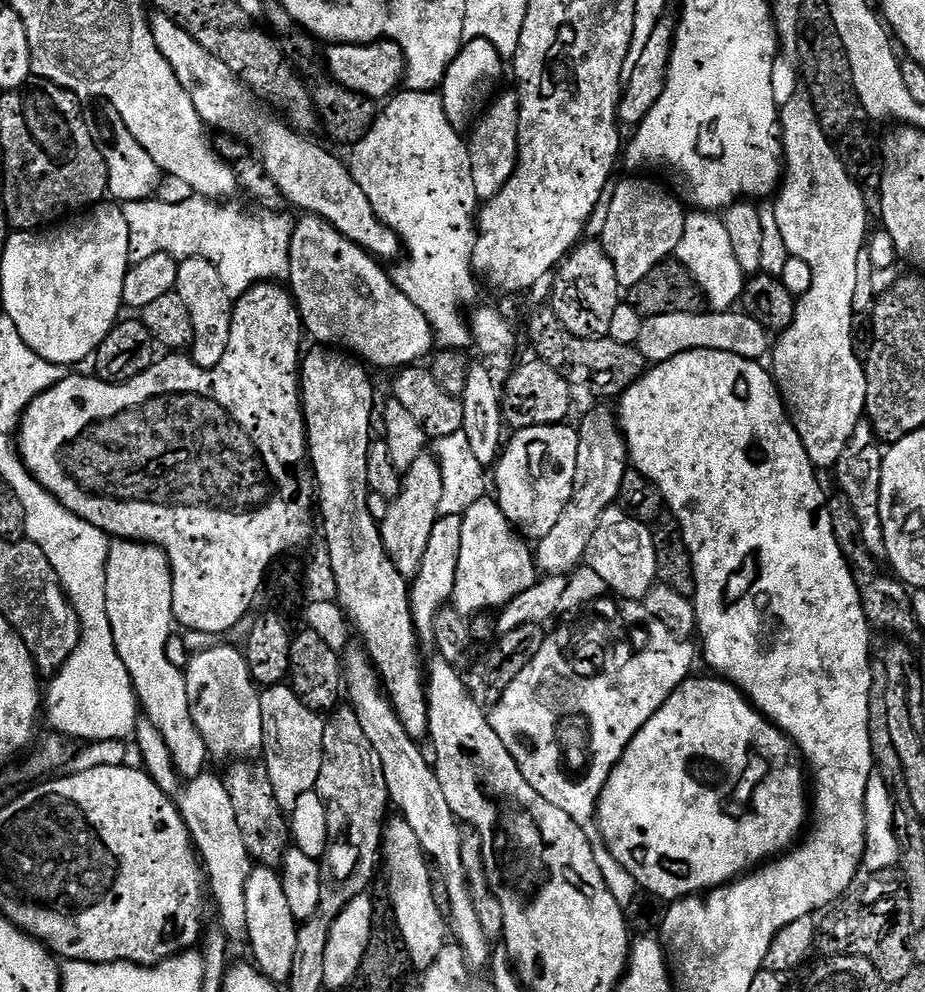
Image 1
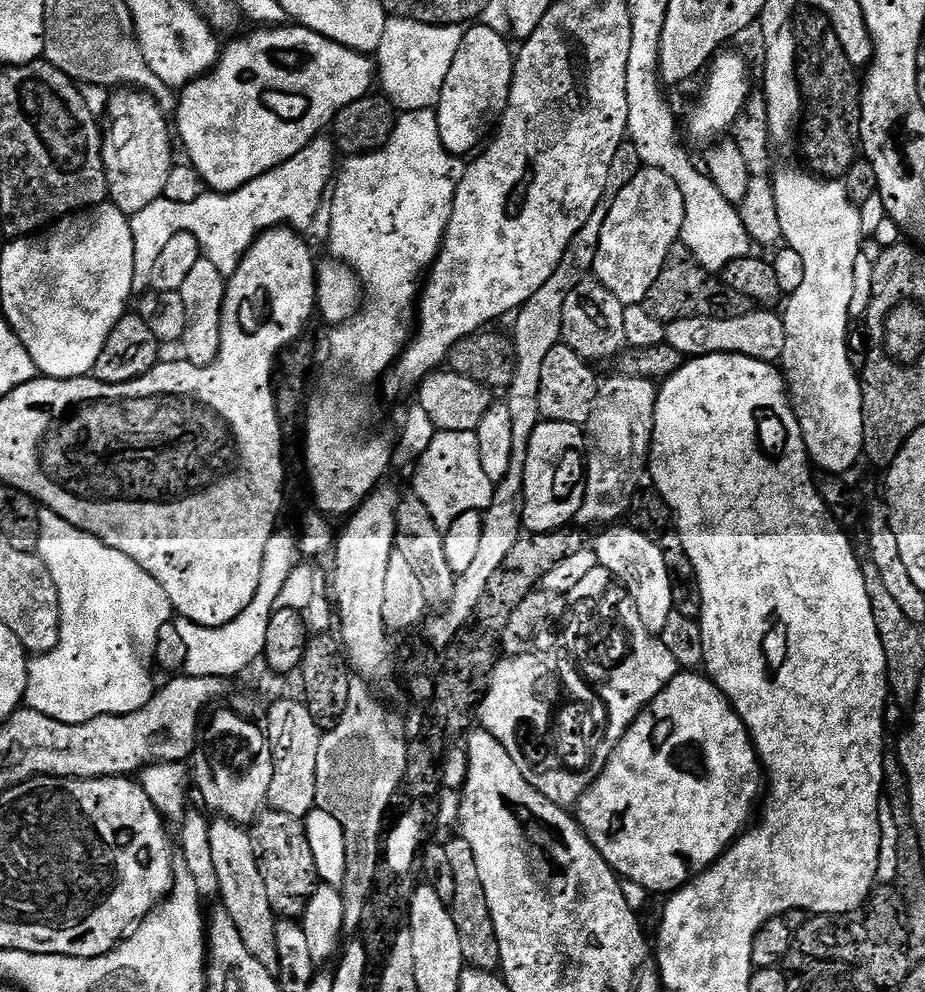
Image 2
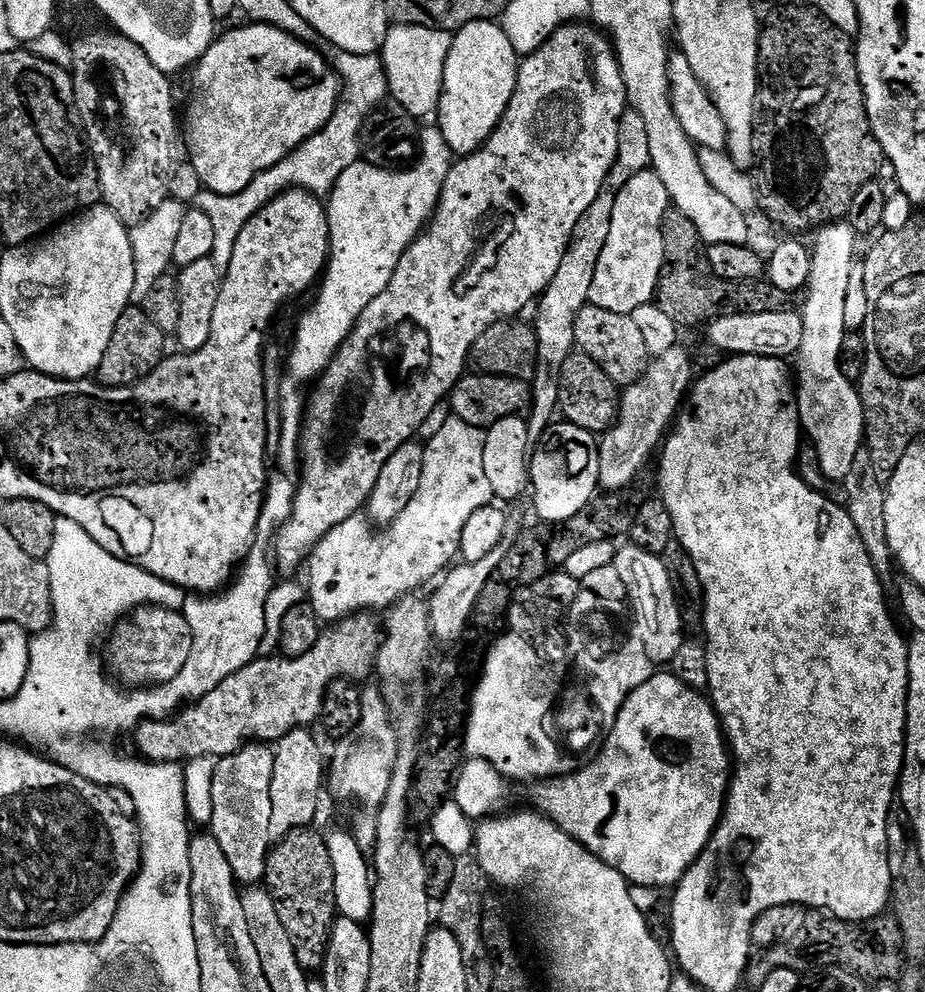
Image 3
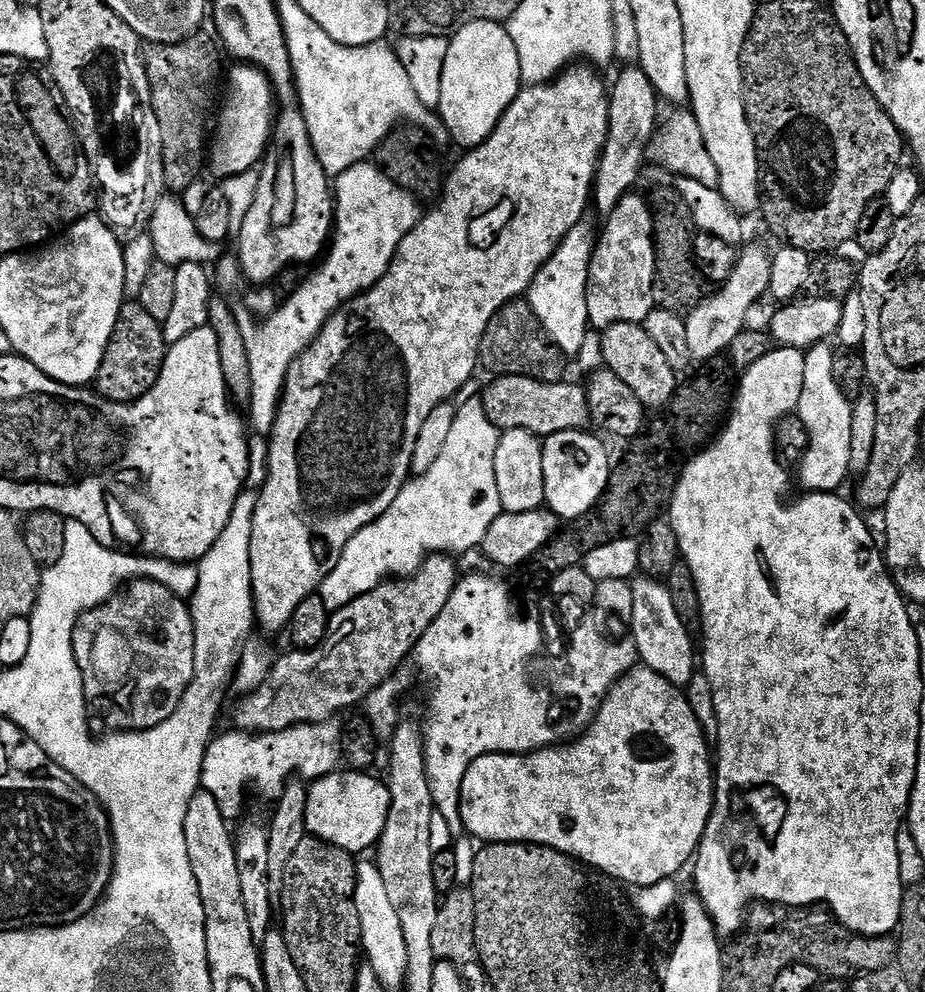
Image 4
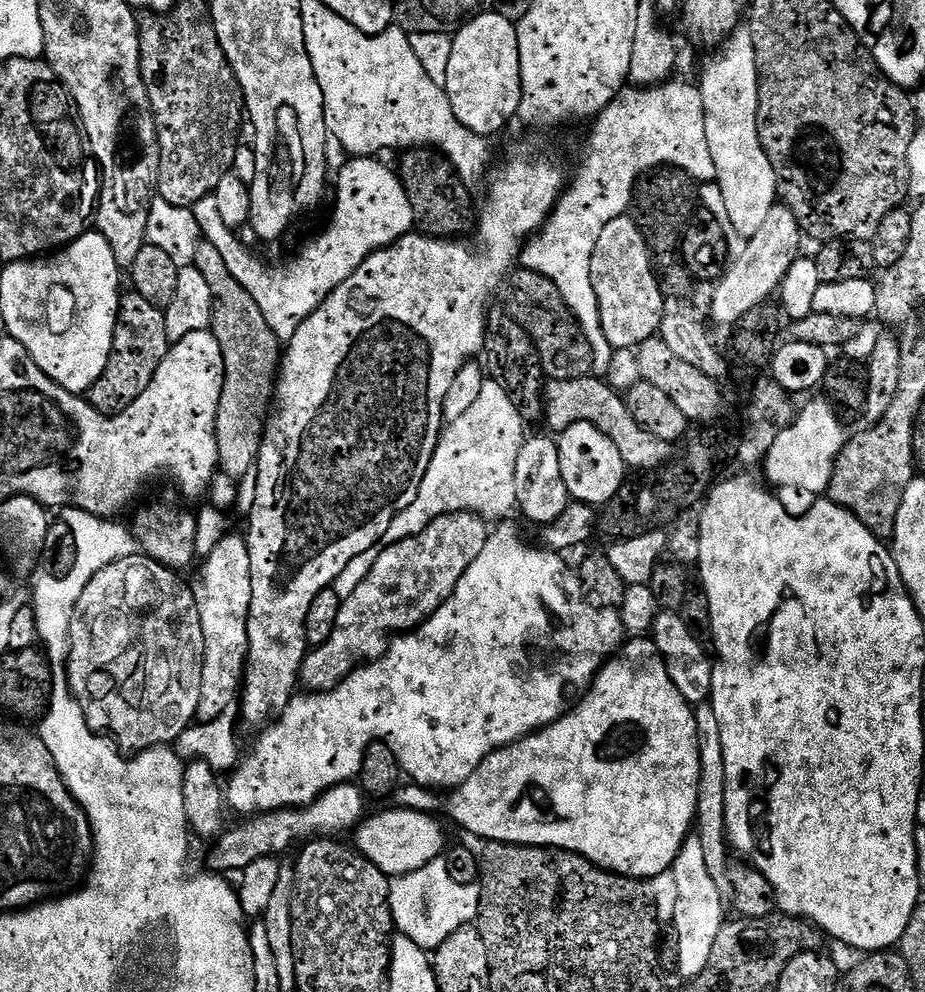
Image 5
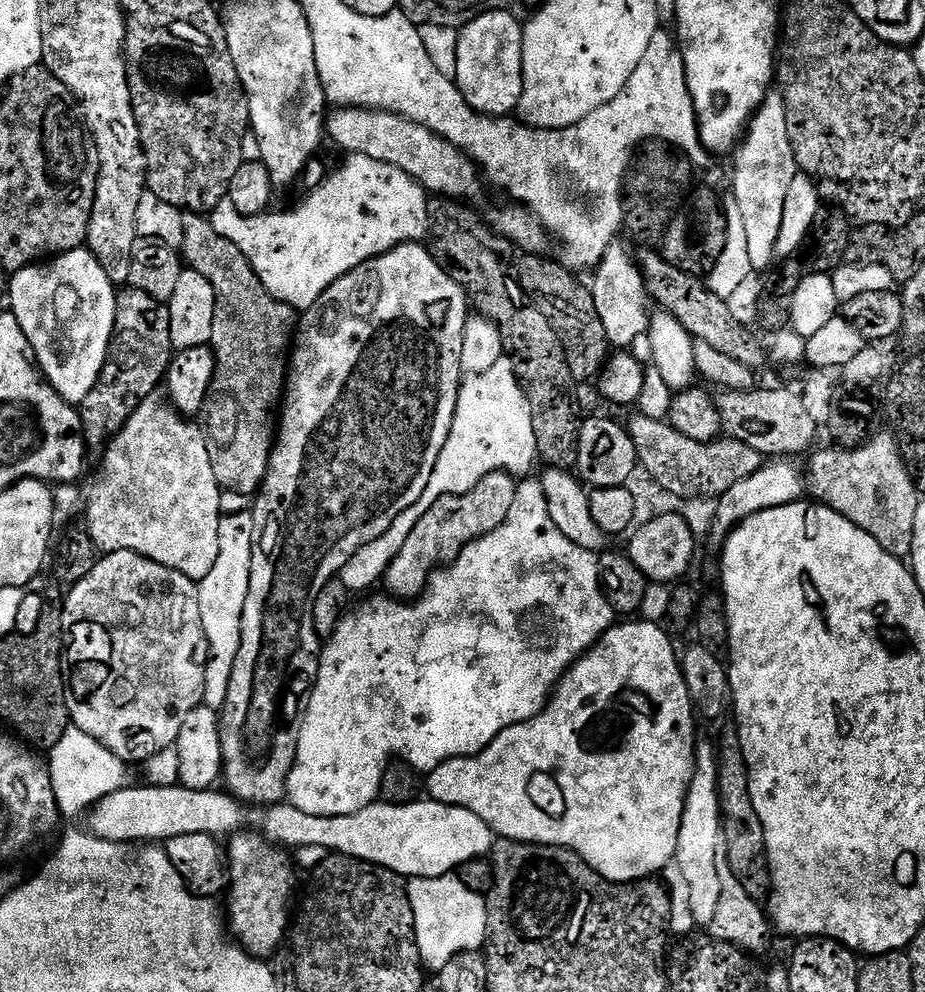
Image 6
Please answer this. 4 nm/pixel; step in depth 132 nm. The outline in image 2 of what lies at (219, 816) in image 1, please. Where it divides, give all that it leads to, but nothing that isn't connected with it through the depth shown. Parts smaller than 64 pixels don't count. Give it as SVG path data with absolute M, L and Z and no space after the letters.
M216 818L209 823L210 854L214 858L214 870L220 883L219 899L222 907L234 918L234 926L238 926L238 934L242 934L242 942L246 942L246 950L266 966L273 974L279 973L278 942L276 941L277 913L270 898L266 898L266 882L262 882L262 874L258 870L258 862L254 858L252 837L247 827L232 820Z

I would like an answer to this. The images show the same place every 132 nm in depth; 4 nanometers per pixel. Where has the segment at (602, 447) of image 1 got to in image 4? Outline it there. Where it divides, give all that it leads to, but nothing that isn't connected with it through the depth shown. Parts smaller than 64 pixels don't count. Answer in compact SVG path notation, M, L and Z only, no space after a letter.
M745 247L737 255L734 274L730 274L728 281L719 285L718 290L713 291L697 308L687 313L686 338L693 361L707 362L727 353L734 338L737 338L749 323L747 320L748 315L752 312L752 307L768 292L773 253L767 252L764 248L747 248Z

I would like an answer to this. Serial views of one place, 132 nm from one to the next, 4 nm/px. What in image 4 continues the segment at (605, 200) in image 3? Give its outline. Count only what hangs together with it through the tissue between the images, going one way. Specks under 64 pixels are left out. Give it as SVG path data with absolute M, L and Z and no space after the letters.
M633 64L619 74L615 84L613 82L609 104L608 140L597 165L592 199L602 216L607 216L617 208L618 202L629 195L640 176L644 160L648 158L649 145L658 128L660 97L647 74Z

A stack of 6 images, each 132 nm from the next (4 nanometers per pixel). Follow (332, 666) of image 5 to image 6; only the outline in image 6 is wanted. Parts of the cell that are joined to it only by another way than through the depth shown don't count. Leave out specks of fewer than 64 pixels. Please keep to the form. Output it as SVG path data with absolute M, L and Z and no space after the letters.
M491 472L464 496L439 497L434 504L436 509L422 513L420 521L416 525L413 523L407 536L399 541L382 576L382 584L384 580L385 586L389 588L387 591L404 602L419 597L427 585L429 575L437 571L438 566L455 560L465 546L504 524L510 514L510 506L516 501L517 487L517 481L509 473Z

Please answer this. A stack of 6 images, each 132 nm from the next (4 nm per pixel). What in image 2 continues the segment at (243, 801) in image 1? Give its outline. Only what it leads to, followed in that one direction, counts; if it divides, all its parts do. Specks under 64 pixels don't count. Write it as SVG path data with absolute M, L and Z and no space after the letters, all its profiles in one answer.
M264 810L252 821L250 835L262 882L266 882L266 898L270 898L273 909L284 918L303 917L308 897L318 887L314 850L310 850L310 838L306 838L303 819L275 810Z

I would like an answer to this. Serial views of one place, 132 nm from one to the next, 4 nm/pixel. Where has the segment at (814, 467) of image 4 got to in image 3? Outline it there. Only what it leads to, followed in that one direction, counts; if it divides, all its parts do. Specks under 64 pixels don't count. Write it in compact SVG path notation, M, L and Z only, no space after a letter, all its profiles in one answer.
M847 222L825 224L815 233L816 241L811 241L812 269L802 307L804 318L804 333L802 346L795 361L796 368L800 371L798 387L796 388L796 406L800 410L800 423L807 439L818 450L818 458L822 462L822 470L828 475L829 481L842 482L850 465L858 454L858 450L865 443L864 439L864 408L860 404L860 394L857 385L848 380L840 369L840 351L842 338L845 334L843 315L845 313L846 294L849 289L850 272L856 256L856 241L858 235Z

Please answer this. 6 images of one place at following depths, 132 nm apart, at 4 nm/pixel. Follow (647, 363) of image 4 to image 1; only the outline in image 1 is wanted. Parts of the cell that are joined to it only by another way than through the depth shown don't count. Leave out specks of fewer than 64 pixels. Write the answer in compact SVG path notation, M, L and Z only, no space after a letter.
M599 242L588 243L592 244L577 244L555 269L550 307L570 334L582 339L598 339L608 335L614 310L618 310L622 302L622 289L604 248Z

